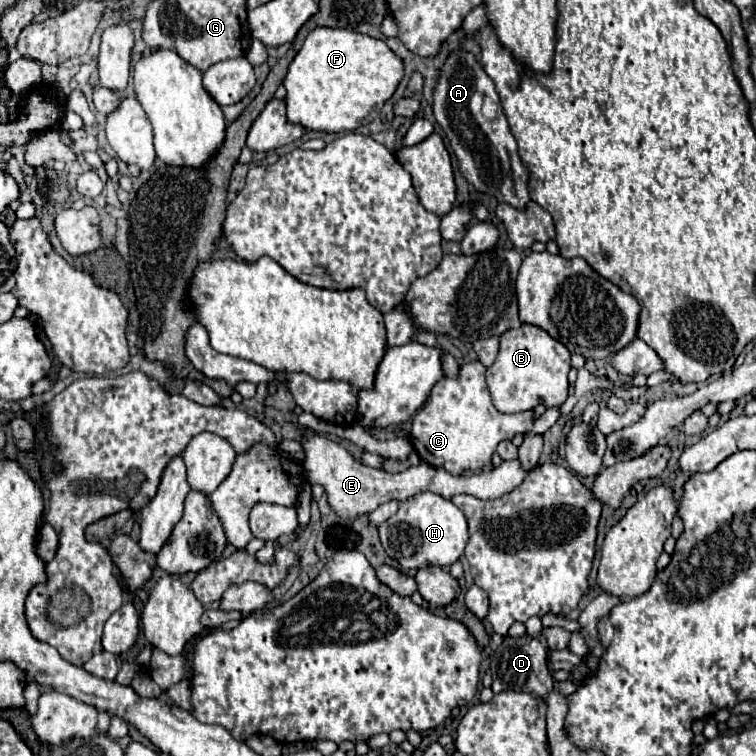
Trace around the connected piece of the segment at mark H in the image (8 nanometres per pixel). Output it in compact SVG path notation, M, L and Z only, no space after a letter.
M425 491L399 503L399 511L379 525L379 537L387 555L407 571L425 565L447 567L455 563L463 555L469 531L465 515L449 499Z

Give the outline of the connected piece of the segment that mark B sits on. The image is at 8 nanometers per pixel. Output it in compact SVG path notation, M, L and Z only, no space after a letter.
M521 325L519 329L505 331L499 343L499 355L495 363L487 369L487 387L493 399L493 405L501 413L521 413L535 409L539 405L539 399L545 403L545 407L561 407L567 399L567 373L571 369L571 353L563 343L557 343L545 329L535 325Z

